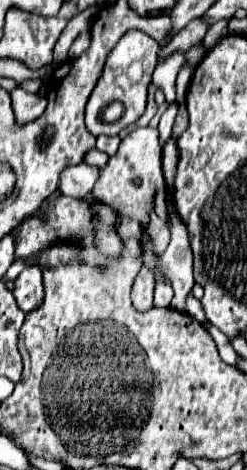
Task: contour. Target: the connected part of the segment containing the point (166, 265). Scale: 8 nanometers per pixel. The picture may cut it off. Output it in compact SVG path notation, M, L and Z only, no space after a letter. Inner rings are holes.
M173 215L171 221L181 223L181 227L173 225L171 243L165 249L165 253L155 257L151 251L143 249L141 259L145 267L149 267L153 273L159 271L159 275L163 275L163 279L173 287L175 299L171 301L171 307L177 307L177 311L185 311L185 297L195 283L193 281L193 251L191 251L185 223L177 215ZM179 229L181 233L175 233Z

